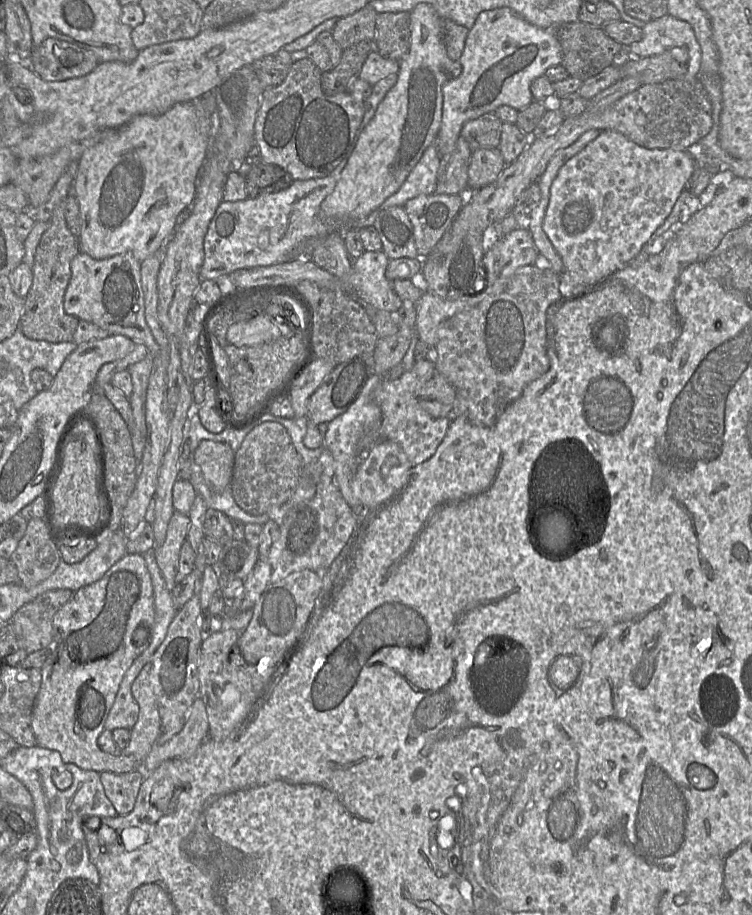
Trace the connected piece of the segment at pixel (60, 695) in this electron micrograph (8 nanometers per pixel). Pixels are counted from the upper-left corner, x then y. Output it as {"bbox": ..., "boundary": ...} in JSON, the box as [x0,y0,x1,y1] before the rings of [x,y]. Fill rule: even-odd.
{"bbox":[31,553,155,773],"boundary":[[[126,553],[104,576],[73,592],[72,597],[54,615],[53,641],[49,656],[40,668],[42,681],[32,711],[31,728],[37,745],[56,750],[63,762],[98,773],[128,773],[140,763],[125,755],[109,754],[97,744],[115,701],[123,677],[133,661],[149,646],[155,621],[154,591],[143,554]]]}

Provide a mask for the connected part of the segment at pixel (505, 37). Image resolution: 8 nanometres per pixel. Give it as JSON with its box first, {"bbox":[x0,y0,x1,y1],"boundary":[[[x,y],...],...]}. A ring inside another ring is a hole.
{"bbox":[435,7,562,157],"boundary":[[[508,7],[486,10],[479,13],[473,27],[469,30],[463,52],[460,57],[462,72],[457,78],[450,78],[442,87],[442,122],[435,140],[440,157],[449,154],[455,148],[465,122],[483,114],[494,112],[502,105],[517,111],[526,108],[533,100],[530,84],[545,74],[549,67],[560,65],[562,49],[554,29],[534,26],[518,16]]]}

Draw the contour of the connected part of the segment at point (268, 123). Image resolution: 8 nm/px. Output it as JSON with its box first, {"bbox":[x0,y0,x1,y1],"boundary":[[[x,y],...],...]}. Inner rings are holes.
{"bbox":[254,58,364,180],"boundary":[[[303,58],[290,65],[285,80],[278,86],[264,89],[254,126],[254,141],[262,162],[274,164],[288,172],[294,180],[308,180],[328,176],[351,149],[364,117],[364,101],[348,91],[333,95],[323,92],[321,70],[309,59]]]}

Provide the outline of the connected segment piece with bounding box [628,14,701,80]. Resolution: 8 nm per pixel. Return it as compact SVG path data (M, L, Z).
M666 14L656 20L647 22L642 31L642 39L628 47L632 57L649 57L670 53L673 58L671 79L694 80L698 78L701 68L701 48L694 30L688 22Z

